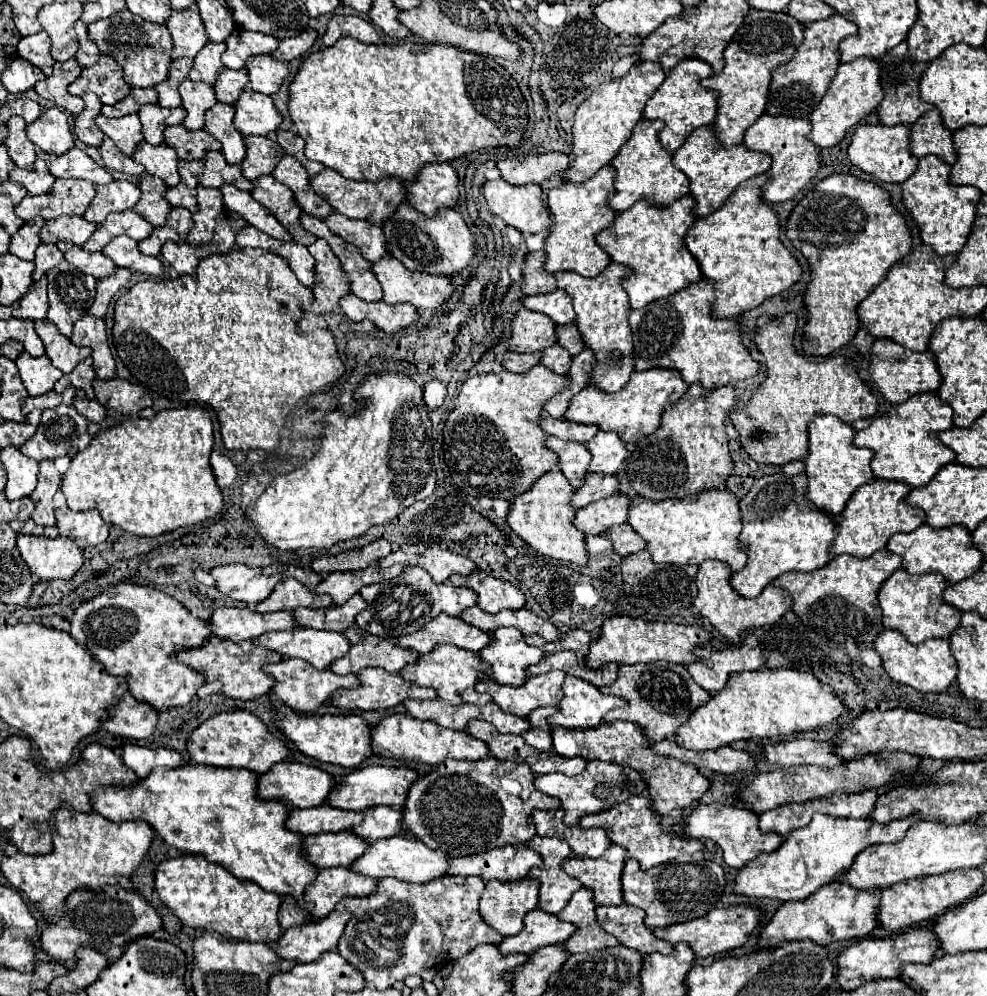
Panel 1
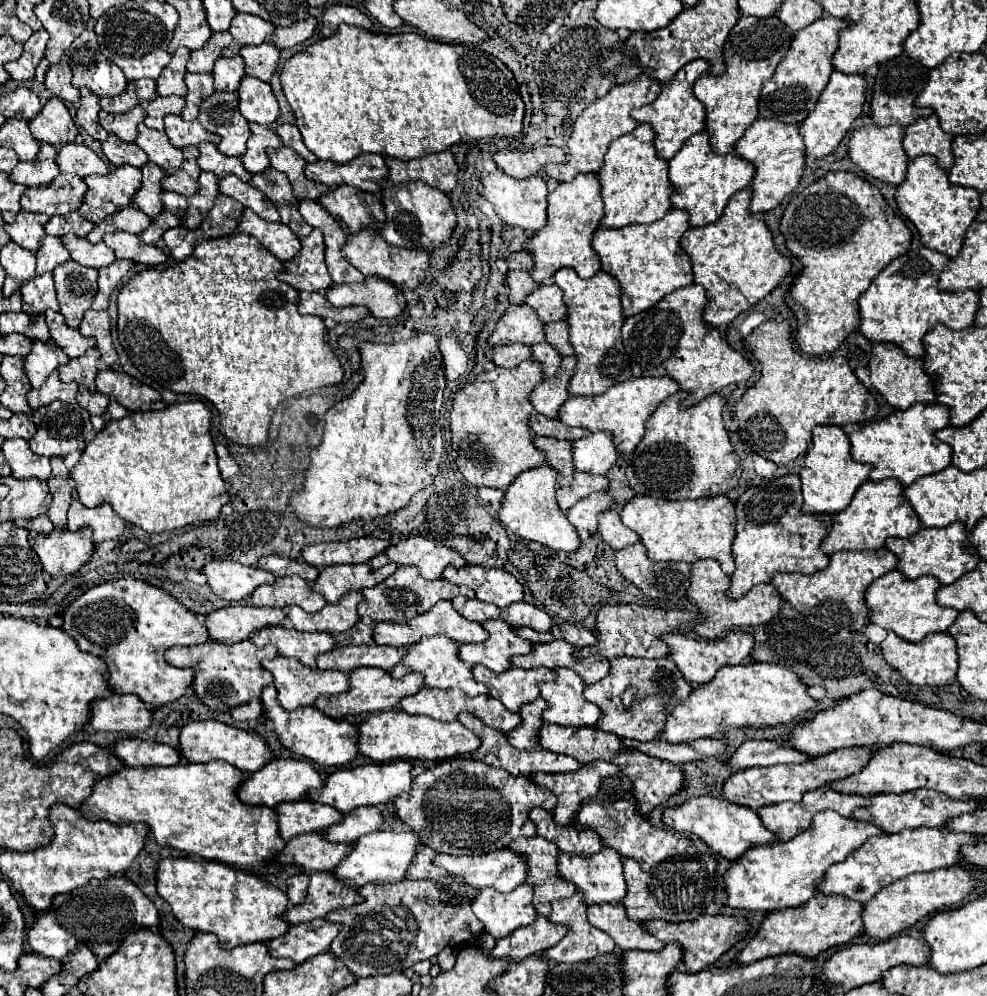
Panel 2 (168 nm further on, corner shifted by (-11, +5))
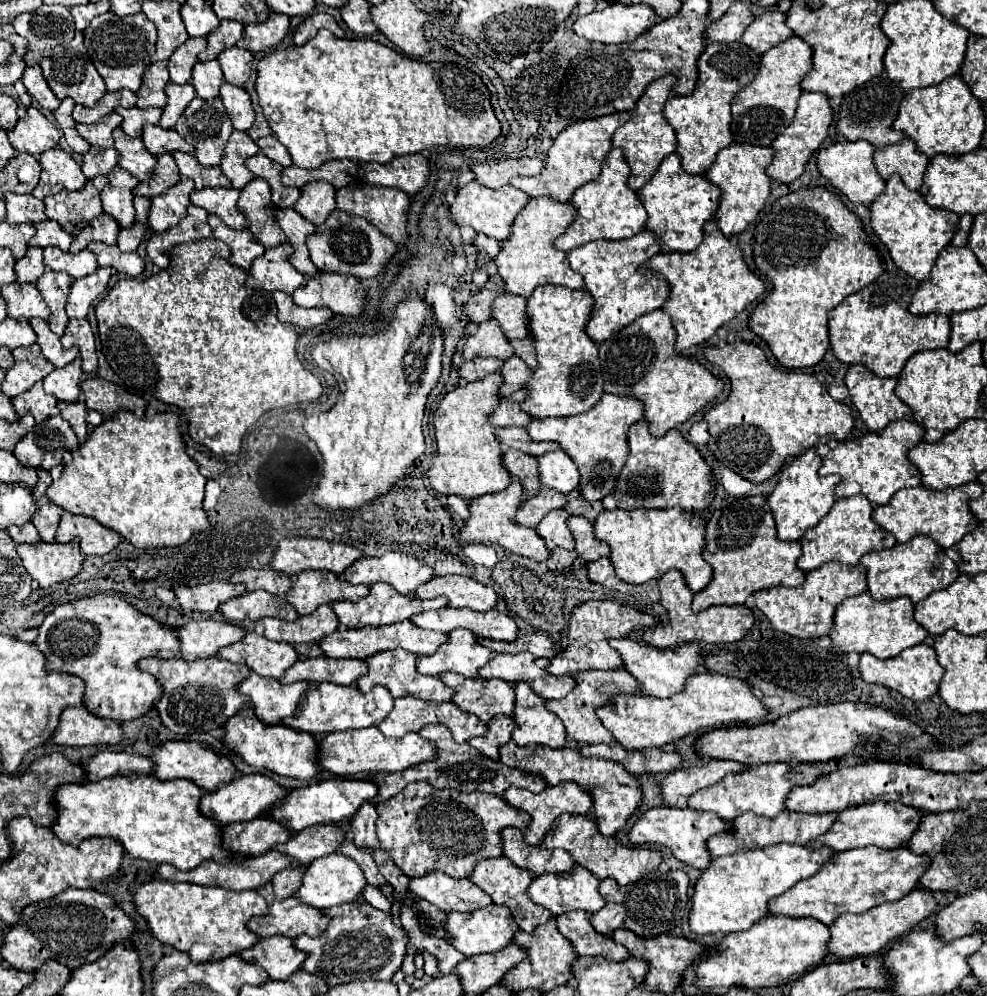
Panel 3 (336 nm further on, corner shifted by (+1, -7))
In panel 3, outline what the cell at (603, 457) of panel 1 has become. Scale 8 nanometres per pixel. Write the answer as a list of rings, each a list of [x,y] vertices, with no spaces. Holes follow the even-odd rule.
[[[556,450],[556,452],[542,454],[536,460],[538,460],[538,474],[540,474],[542,486],[554,488],[562,494],[568,494],[574,488],[578,488],[580,474],[572,458],[568,458],[568,454],[564,454],[562,450]]]

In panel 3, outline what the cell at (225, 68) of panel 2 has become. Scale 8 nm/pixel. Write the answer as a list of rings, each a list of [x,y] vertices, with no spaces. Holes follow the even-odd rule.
[[[218,60],[210,62],[196,62],[192,68],[192,84],[196,88],[196,96],[202,100],[216,98],[220,84],[222,84],[222,70],[218,66]]]

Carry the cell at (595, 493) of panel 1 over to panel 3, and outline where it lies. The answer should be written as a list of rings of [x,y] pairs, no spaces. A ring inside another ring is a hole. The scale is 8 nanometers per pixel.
[[[542,486],[534,498],[526,500],[520,506],[520,510],[516,512],[516,522],[522,524],[522,526],[534,528],[550,510],[564,508],[564,506],[566,506],[566,496],[564,494]]]

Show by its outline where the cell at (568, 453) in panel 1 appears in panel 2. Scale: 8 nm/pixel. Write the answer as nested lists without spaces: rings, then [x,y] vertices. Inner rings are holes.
[[[536,436],[534,444],[546,452],[550,466],[560,472],[558,484],[568,486],[568,482],[572,482],[574,472],[576,472],[576,468],[572,466],[572,442],[548,438],[548,436]]]

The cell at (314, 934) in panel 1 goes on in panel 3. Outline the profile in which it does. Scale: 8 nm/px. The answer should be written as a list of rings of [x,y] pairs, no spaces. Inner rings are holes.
[[[260,938],[252,948],[240,950],[240,958],[250,964],[260,964],[272,980],[286,980],[300,968],[306,954],[292,946],[290,938]]]

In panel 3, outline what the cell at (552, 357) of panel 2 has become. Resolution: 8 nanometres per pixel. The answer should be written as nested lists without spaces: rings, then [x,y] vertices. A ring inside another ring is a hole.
[[[508,358],[502,368],[500,368],[500,374],[502,374],[502,386],[498,390],[500,396],[508,396],[516,390],[522,388],[522,384],[530,378],[530,368],[520,360],[520,358]]]

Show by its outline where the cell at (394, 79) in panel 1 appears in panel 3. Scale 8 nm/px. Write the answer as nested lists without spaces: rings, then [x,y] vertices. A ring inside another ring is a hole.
[[[318,30],[318,34],[308,40],[302,46],[288,46],[288,48],[280,48],[274,50],[270,54],[266,54],[264,58],[260,58],[258,62],[258,78],[256,78],[256,94],[258,94],[258,104],[262,106],[262,112],[274,132],[274,136],[286,146],[292,162],[300,168],[318,168],[322,166],[326,160],[334,160],[334,158],[348,158],[348,160],[362,160],[362,162],[390,162],[396,156],[404,156],[404,154],[414,154],[414,152],[422,152],[434,146],[472,146],[472,148],[486,148],[490,146],[498,136],[500,136],[500,122],[494,116],[494,110],[490,106],[490,92],[484,86],[482,78],[474,72],[470,72],[468,68],[456,64],[456,74],[454,68],[450,70],[440,70],[436,68],[440,64],[430,64],[430,62],[422,62],[422,60],[412,60],[408,56],[398,54],[396,50],[382,46],[378,42],[372,40],[340,40],[336,36],[332,36],[328,30]]]

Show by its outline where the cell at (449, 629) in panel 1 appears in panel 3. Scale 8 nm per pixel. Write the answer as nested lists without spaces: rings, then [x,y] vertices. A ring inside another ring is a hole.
[[[404,620],[404,622],[398,622],[398,624],[392,624],[392,626],[380,626],[380,628],[348,628],[348,630],[336,630],[334,634],[328,634],[324,636],[318,646],[322,648],[324,656],[328,658],[358,658],[358,660],[364,660],[376,652],[382,652],[382,650],[392,650],[392,648],[404,648],[416,656],[426,656],[426,654],[434,654],[436,648],[440,644],[448,642],[448,636],[446,634],[440,634],[440,632],[428,632],[428,630],[420,630],[416,628],[412,622]]]

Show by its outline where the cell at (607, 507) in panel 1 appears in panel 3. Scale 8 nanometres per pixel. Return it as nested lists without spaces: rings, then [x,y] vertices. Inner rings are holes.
[[[552,510],[536,526],[536,532],[544,540],[550,540],[546,541],[546,546],[549,550],[552,551],[556,546],[558,548],[566,548],[566,550],[574,550],[574,538],[572,538],[572,534],[570,534],[570,530],[566,526],[568,516],[570,514],[566,510]]]

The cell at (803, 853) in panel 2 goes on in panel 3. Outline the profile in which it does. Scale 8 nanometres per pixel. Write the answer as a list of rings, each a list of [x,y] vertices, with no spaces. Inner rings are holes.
[[[776,844],[766,848],[750,848],[730,856],[712,858],[708,868],[702,870],[694,884],[692,910],[690,910],[690,932],[704,934],[730,934],[748,930],[762,916],[768,914],[768,900],[784,894],[796,882],[814,876],[820,866],[830,860],[830,850],[812,850],[796,844]]]

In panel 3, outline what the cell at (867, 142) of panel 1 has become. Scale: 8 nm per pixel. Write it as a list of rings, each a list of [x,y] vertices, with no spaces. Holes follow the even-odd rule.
[[[856,140],[856,142],[836,142],[828,148],[822,148],[816,156],[816,166],[818,172],[836,188],[840,190],[844,196],[848,196],[850,202],[854,204],[864,204],[868,206],[876,196],[880,196],[880,192],[884,190],[884,180],[878,176],[874,164],[872,164],[872,154],[874,154],[874,146],[870,142],[864,140]]]

